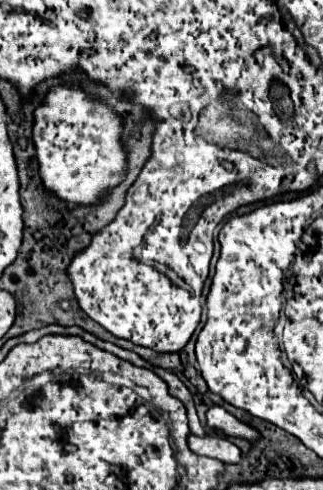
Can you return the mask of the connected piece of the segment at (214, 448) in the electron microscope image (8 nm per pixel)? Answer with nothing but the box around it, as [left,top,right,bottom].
[187,435,241,463]

